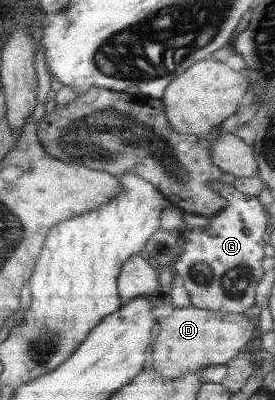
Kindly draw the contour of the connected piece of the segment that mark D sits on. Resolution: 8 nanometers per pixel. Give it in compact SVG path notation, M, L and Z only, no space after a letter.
M194 305L175 308L170 316L160 317L161 330L151 347L150 360L155 370L167 379L177 379L189 371L202 371L209 365L230 363L238 353L249 348L256 335L250 313L210 311Z

